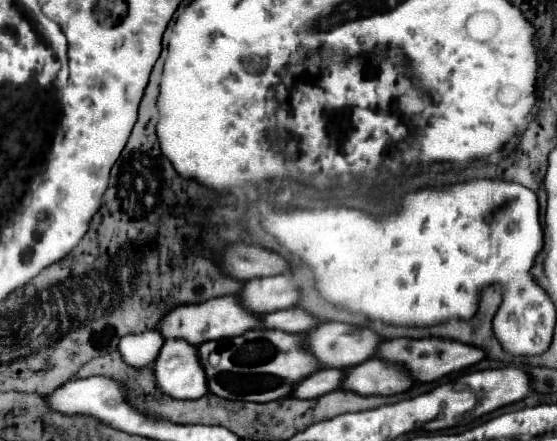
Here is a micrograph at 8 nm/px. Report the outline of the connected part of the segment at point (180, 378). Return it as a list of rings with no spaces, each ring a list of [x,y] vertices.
[[[167,340],[153,362],[153,372],[155,372],[155,384],[157,388],[177,400],[195,400],[207,394],[207,382],[205,382],[205,372],[197,360],[197,348],[187,344],[185,340]]]

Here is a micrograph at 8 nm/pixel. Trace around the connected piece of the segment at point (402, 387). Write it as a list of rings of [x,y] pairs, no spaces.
[[[369,358],[363,364],[351,366],[349,376],[345,376],[345,384],[341,388],[349,388],[349,392],[361,392],[361,396],[391,396],[405,392],[411,388],[411,378],[397,366],[389,366],[381,360]]]

